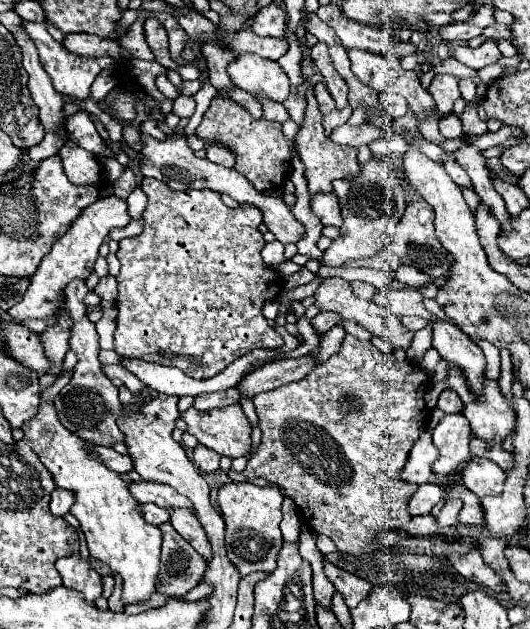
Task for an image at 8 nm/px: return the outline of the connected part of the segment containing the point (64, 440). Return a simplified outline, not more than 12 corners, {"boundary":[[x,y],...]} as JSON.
{"boundary":[[52,401],[24,441],[74,493],[90,555],[124,579],[124,603],[156,591],[162,533]]}

